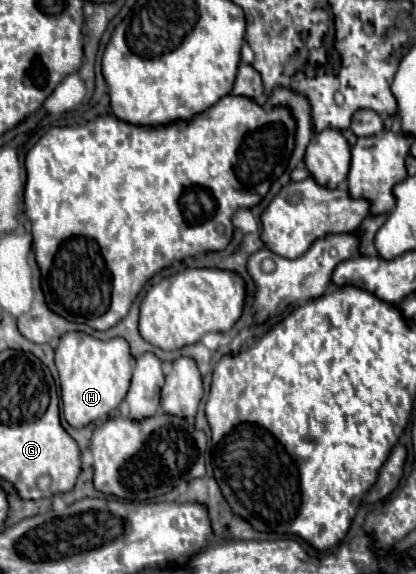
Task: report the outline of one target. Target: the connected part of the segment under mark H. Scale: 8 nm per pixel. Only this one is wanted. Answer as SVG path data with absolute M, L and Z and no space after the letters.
M67 332L55 350L55 366L61 380L63 416L69 426L83 428L95 420L107 420L123 402L131 380L129 346L123 338L97 340L81 332Z

